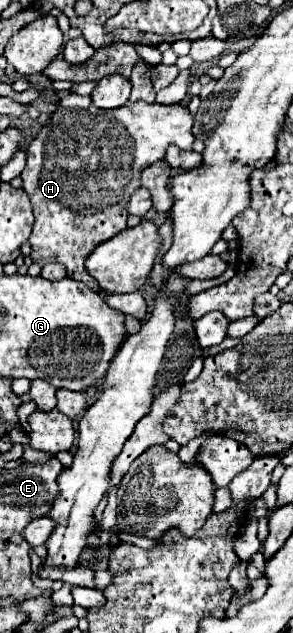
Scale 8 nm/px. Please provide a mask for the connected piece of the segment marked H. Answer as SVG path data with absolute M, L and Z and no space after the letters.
M136 101L136 103L126 103L118 109L110 109L110 111L104 111L104 109L98 109L98 111L90 111L90 109L64 109L64 107L58 107L54 111L54 115L50 117L50 121L40 129L40 133L32 139L32 143L28 145L28 159L26 159L26 167L22 171L22 189L28 193L32 205L34 205L34 215L36 215L36 223L34 223L34 229L32 229L32 235L30 235L30 245L32 245L32 261L36 261L38 265L46 265L48 261L56 261L56 263L62 263L68 271L68 277L72 279L78 279L82 283L86 283L90 289L94 291L100 291L98 287L98 281L86 273L86 267L84 267L84 261L86 257L106 239L118 235L120 231L126 229L126 205L128 205L128 199L130 195L140 187L140 173L144 167L152 165L156 161L154 153L162 153L162 159L164 159L164 153L166 153L166 147L172 143L172 145L178 145L180 149L192 149L192 143L194 143L194 135L192 135L192 115L190 111L184 107L184 105L158 105L158 103L146 103L146 101Z

